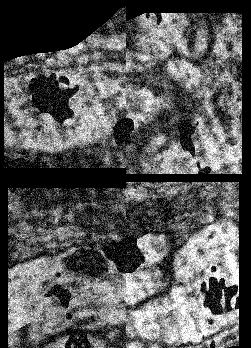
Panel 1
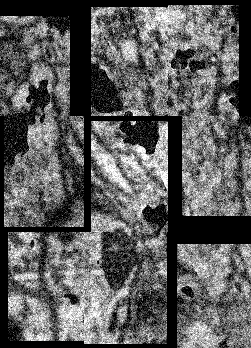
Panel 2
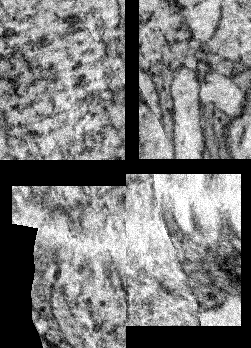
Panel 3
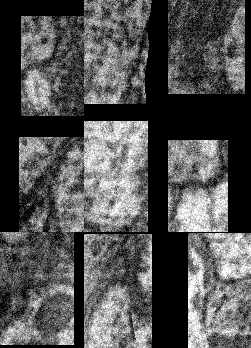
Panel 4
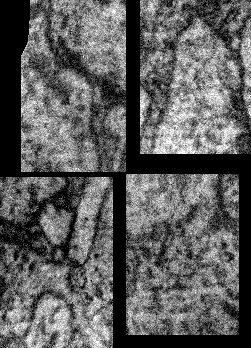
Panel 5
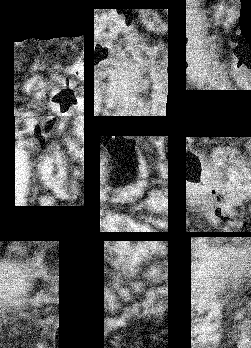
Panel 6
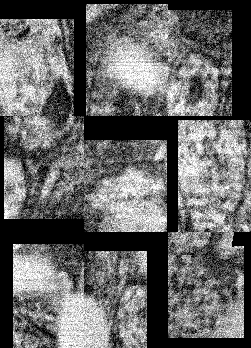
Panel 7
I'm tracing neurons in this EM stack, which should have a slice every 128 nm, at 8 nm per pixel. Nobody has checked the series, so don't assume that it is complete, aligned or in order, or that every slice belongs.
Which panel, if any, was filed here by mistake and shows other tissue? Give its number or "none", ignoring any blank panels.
6

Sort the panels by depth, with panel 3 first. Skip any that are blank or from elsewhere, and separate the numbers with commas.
3, 5, 2, 7, 1, 4

